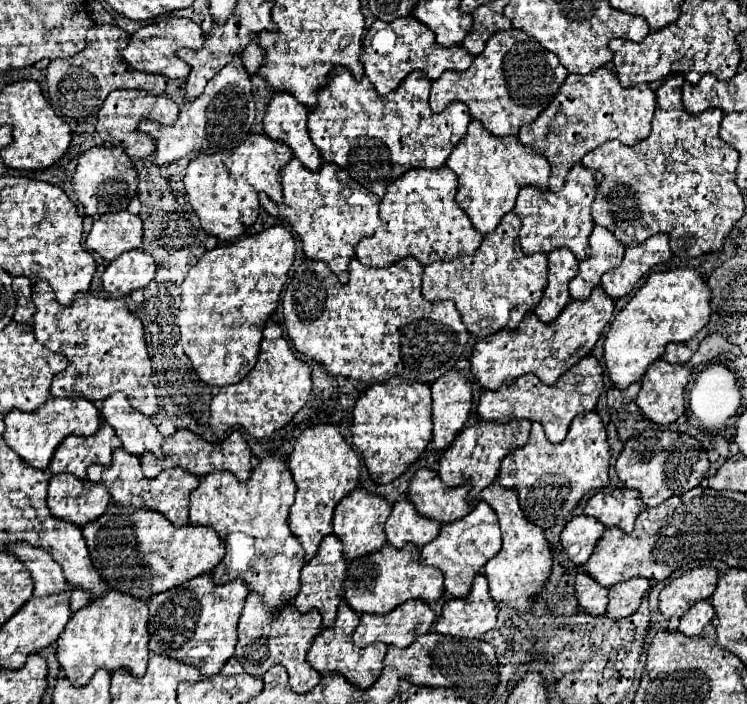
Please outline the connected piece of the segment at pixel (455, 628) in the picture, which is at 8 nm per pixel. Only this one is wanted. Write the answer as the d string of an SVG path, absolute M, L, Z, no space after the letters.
M476 575L472 591L466 599L450 599L444 603L444 611L440 619L436 621L436 633L440 635L452 635L452 637L482 637L496 625L496 603L492 603L492 597L488 593L488 581L484 575Z

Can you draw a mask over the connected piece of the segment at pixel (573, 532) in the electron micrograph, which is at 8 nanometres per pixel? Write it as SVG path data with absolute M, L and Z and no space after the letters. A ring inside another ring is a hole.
M580 515L566 523L560 543L576 565L584 565L604 533L604 525L592 517Z

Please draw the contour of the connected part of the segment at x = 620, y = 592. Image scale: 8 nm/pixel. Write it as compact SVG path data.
M632 577L624 583L618 583L610 589L610 603L608 603L608 611L606 617L610 619L624 619L630 617L638 611L644 593L648 591L650 581L644 577Z

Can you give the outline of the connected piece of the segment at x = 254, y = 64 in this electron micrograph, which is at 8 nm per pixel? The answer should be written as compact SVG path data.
M252 41L244 49L244 53L242 53L242 61L244 61L248 73L256 73L258 67L260 67L260 63L262 63L262 59L264 59L264 51L262 51L262 47L256 41Z

